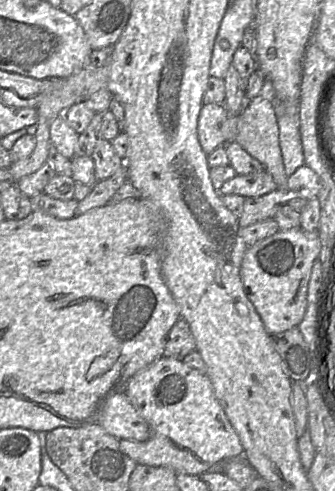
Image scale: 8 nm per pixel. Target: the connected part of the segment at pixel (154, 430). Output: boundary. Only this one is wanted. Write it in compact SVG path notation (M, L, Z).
M161 357L129 379L125 394L151 430L151 437L146 441L119 440L121 451L137 464L168 467L176 473L197 475L208 472L215 464L243 454L239 436L216 398L210 378L187 366L182 360Z

